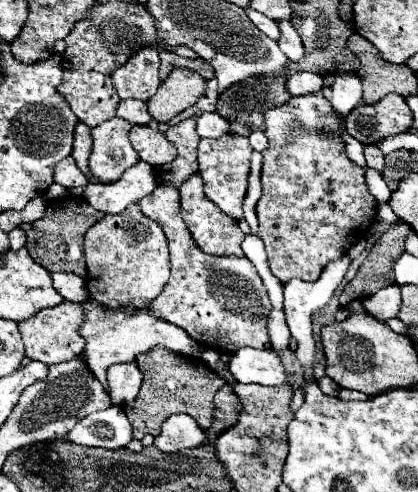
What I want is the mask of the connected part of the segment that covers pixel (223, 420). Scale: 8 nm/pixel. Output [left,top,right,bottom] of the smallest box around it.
[208,384,240,438]

